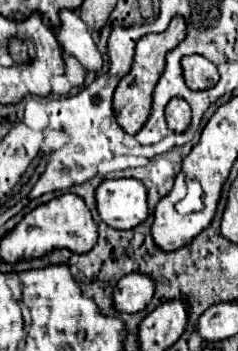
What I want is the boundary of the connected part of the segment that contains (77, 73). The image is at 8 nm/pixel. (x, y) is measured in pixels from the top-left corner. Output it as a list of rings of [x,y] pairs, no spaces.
[[[69,56],[67,62],[65,62],[65,76],[67,76],[67,80],[69,80],[73,86],[83,86],[85,74],[87,74],[87,70],[81,66],[81,62],[79,62],[77,58]]]

